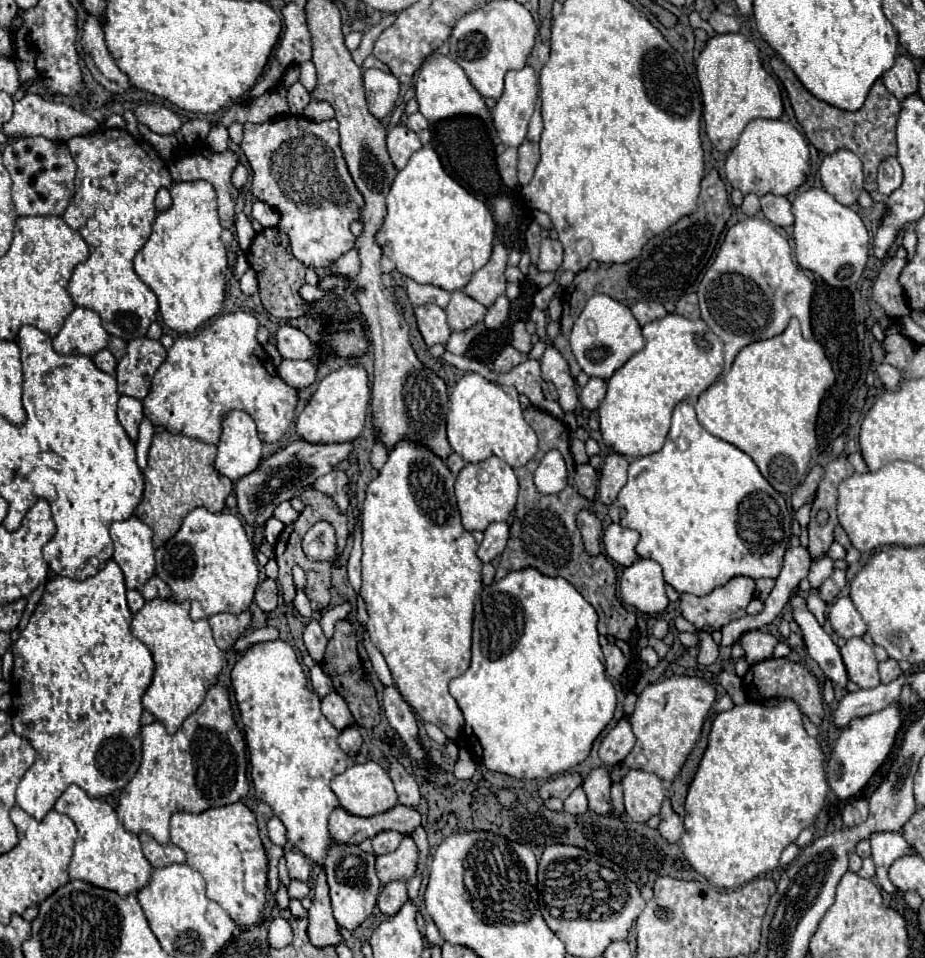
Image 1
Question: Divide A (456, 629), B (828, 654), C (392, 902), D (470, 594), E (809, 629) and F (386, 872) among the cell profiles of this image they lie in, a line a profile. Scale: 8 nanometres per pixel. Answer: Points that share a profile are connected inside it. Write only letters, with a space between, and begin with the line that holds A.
A D
B E
C
F

